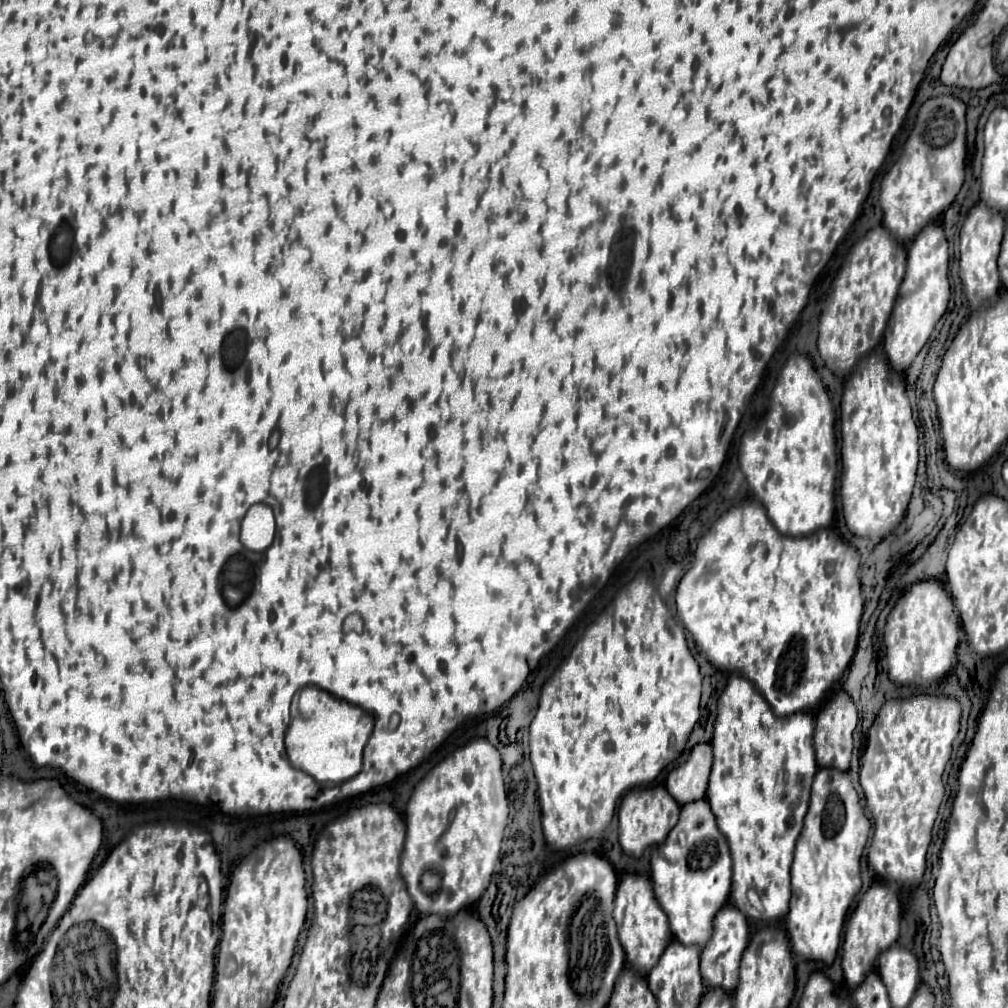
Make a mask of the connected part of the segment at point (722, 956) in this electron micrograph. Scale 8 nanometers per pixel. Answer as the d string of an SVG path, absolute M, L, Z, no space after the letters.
M726 903L716 913L712 937L704 945L702 955L700 955L700 973L702 973L702 979L708 987L720 987L724 991L734 991L736 989L736 985L738 985L738 965L740 965L742 951L748 945L748 935L750 935L750 927L748 927L746 915L734 903Z

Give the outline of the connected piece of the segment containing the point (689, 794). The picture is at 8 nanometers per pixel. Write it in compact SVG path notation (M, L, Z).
M696 743L696 745L688 751L688 759L684 759L678 767L674 767L674 771L668 773L668 777L666 777L666 789L668 789L668 793L670 793L680 805L684 805L686 801L702 799L702 797L706 795L706 789L708 789L710 767L712 767L712 747L710 747L710 743Z

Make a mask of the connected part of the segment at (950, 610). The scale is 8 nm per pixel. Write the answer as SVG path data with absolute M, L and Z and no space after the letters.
M926 579L910 585L896 601L884 629L888 675L898 685L930 685L954 669L958 645L958 613L938 579Z

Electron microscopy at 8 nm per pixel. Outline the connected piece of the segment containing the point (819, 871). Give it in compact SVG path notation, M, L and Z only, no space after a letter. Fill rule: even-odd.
M820 767L814 775L810 807L792 863L792 899L786 929L792 951L804 959L832 965L846 913L860 891L860 857L870 833L870 821L860 807L848 771Z

